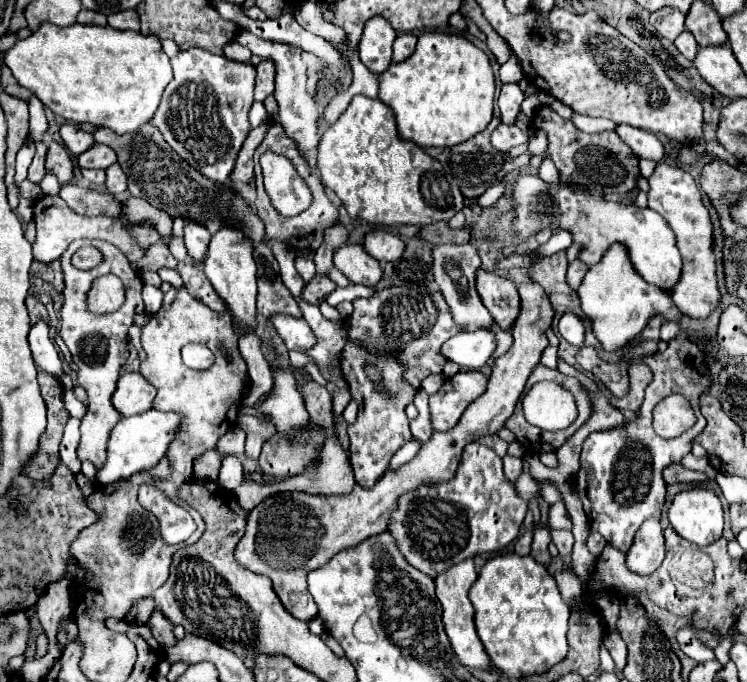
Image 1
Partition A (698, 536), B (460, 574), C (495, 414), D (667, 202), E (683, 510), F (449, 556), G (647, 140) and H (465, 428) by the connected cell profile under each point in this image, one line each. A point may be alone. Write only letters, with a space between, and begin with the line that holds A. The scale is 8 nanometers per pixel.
A E
B
C H
D
F
G

